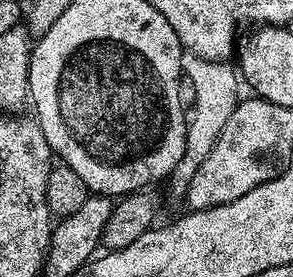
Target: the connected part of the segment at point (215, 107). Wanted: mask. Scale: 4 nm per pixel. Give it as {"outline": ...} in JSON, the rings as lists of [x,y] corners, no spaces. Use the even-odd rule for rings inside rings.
{"outline":[[[186,50],[181,56],[181,68],[187,83],[195,87],[196,98],[188,112],[184,154],[181,155],[180,161],[168,177],[168,185],[170,184],[171,190],[178,195],[178,198],[185,197],[196,170],[200,170],[201,162],[204,162],[208,154],[212,152],[221,130],[228,122],[228,118],[232,116],[232,111],[235,110],[240,99],[240,93],[238,93],[240,78],[231,63],[206,59],[195,52]]]}

